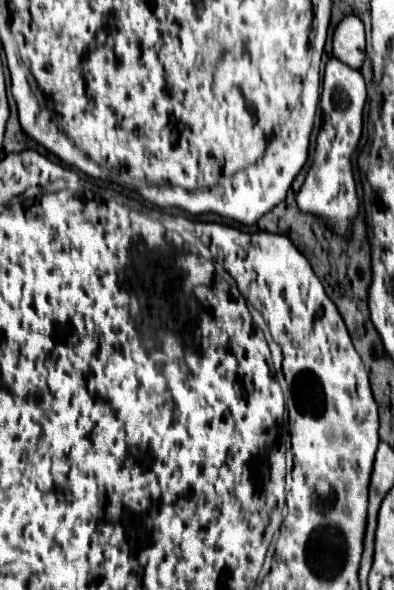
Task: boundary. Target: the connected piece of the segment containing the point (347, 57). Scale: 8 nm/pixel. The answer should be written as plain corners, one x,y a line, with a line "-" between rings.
345,16
333,34
333,56
361,70
365,60
365,26
357,16

